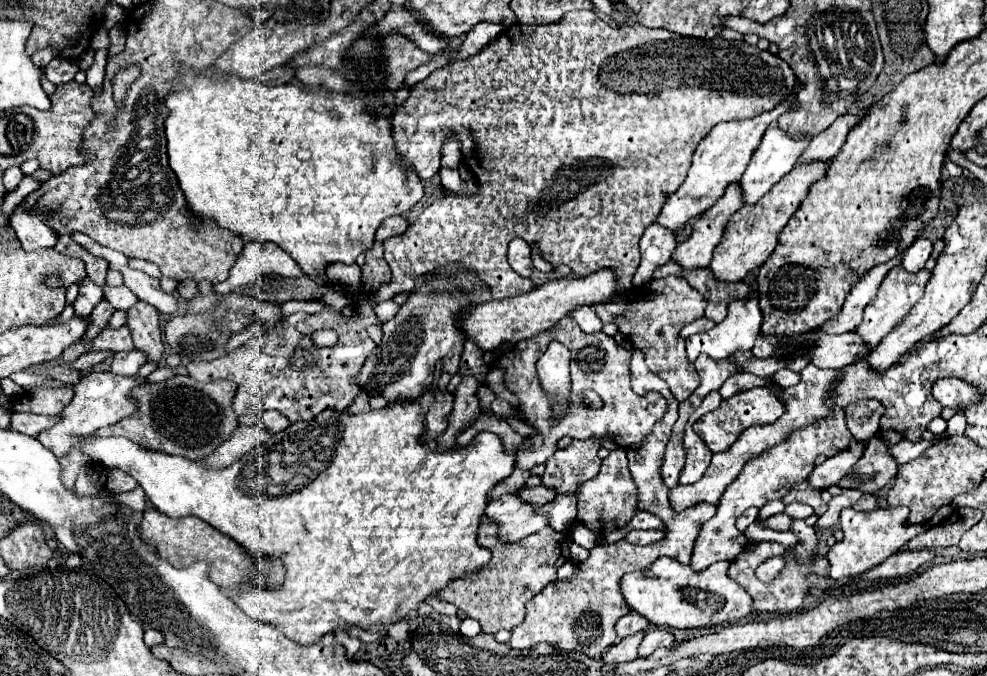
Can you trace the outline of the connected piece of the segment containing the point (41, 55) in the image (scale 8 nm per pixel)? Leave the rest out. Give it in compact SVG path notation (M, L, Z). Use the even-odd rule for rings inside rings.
M46 48L44 50L40 50L39 52L36 52L31 56L31 59L33 63L42 68L45 67L49 62L52 60L52 58L55 58L54 56L54 50L52 48Z

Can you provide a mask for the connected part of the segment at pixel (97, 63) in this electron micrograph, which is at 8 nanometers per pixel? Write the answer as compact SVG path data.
M98 50L94 56L94 62L92 66L85 71L86 73L86 84L88 84L93 90L100 89L104 75L105 66L108 58L108 50Z

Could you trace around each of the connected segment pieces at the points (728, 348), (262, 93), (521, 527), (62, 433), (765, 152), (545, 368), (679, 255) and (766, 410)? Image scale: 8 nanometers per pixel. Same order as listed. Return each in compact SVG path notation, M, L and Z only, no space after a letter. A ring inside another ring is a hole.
M752 292L752 300L734 300L728 306L728 316L720 324L700 334L694 334L686 340L688 360L694 362L698 354L708 354L714 360L726 360L738 350L750 350L756 342L756 336L760 334L760 326L762 326L762 312L758 308L758 294Z
M180 68L180 72L184 76L182 88L178 92L168 94L168 98L166 98L166 106L172 112L166 118L166 142L168 142L166 146L168 146L168 164L178 178L178 184L180 184L180 190L184 192L188 210L194 216L198 216L200 220L210 218L218 228L230 230L244 240L278 244L284 252L288 252L298 262L302 272L306 276L314 278L316 282L326 280L326 268L334 262L354 264L358 254L372 248L374 232L384 218L408 212L424 196L422 180L404 162L404 158L400 156L400 152L394 146L390 118L386 118L386 120L382 116L376 118L368 110L366 100L360 100L356 96L348 96L348 94L344 96L344 94L338 94L338 92L328 90L324 86L322 88L302 88L302 86L294 86L294 84L284 84L284 86L268 88L256 80L240 80L236 76L228 78L226 82L218 82L218 80L210 78L210 70L196 74L190 68Z
M504 494L496 500L488 500L488 506L486 506L486 518L490 518L496 526L498 526L498 538L500 542L518 542L520 538L528 536L528 534L534 534L538 532L542 526L548 526L548 520L546 516L538 516L532 506L520 502L520 498L516 494Z
M90 372L86 376L82 376L82 380L74 386L74 400L60 412L60 420L40 432L36 438L54 452L56 458L62 458L70 452L74 438L78 436L90 436L94 434L98 428L102 426L112 426L118 420L130 416L134 412L134 402L128 398L128 394L132 392L134 386L142 384L144 380L136 380L136 378L120 378L120 376L112 376L110 372Z
M772 124L772 126L766 130L760 146L756 148L756 152L754 152L754 156L752 156L746 172L742 174L742 178L740 178L740 182L738 182L740 188L742 188L742 194L744 194L744 196L742 196L742 202L744 202L744 204L750 204L750 206L756 204L776 182L782 180L784 174L788 174L788 172L794 168L800 152L804 152L806 146L808 146L808 144L800 144L798 140L788 140L788 136L784 136L784 132L780 132L780 126L774 126L774 124Z
M552 342L538 360L538 376L542 388L556 402L552 408L554 414L562 416L566 398L570 394L570 352L560 342Z
M732 184L712 208L700 214L700 218L692 226L690 238L676 246L672 260L684 270L706 268L712 260L716 244L720 242L720 236L724 234L724 224L728 224L732 212L736 212L740 206L740 188Z
M752 388L746 392L738 392L736 396L722 400L722 404L704 414L696 424L696 434L700 434L700 438L706 442L706 446L712 452L724 452L728 450L736 438L750 426L762 424L762 422L776 422L776 418L780 418L784 412L784 404L780 404L780 400L776 398L776 390L774 388Z

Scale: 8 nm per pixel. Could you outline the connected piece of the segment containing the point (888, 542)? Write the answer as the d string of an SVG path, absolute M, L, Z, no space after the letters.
M844 508L840 512L840 526L844 532L844 540L836 542L828 550L830 560L830 578L842 580L842 578L856 578L858 574L868 572L870 568L882 564L888 556L900 552L904 544L908 544L914 536L926 532L930 528L928 524L908 524L908 508L876 508L872 512L854 512L852 508Z

